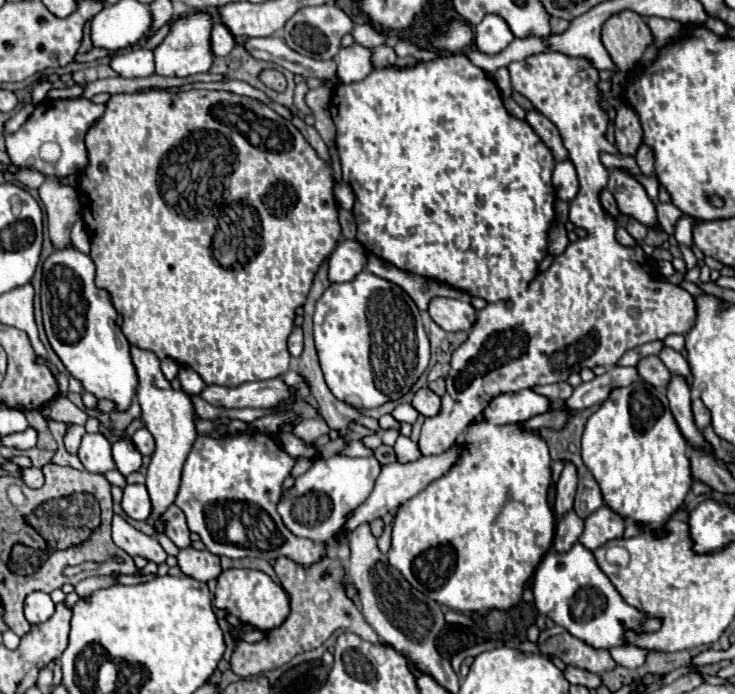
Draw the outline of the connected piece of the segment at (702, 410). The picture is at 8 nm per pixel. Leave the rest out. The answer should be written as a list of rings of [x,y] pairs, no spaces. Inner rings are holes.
[[[699,398],[693,400],[693,416],[695,416],[695,424],[697,424],[699,430],[703,430],[705,426],[711,424],[711,414],[709,414],[709,410],[705,408],[705,404]]]

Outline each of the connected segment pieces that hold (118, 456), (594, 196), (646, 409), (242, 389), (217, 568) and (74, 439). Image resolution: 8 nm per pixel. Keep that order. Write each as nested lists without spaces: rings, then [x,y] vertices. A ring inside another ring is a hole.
[[[129,438],[113,444],[113,460],[115,460],[117,470],[123,476],[127,476],[131,472],[137,472],[139,466],[141,466],[141,454],[135,450],[135,446]]]
[[[539,52],[527,56],[525,60],[509,64],[509,74],[511,74],[513,88],[525,98],[529,98],[531,104],[543,116],[547,116],[561,132],[563,144],[569,150],[569,158],[577,168],[579,186],[581,186],[579,194],[571,202],[569,220],[573,224],[581,224],[583,228],[587,228],[589,236],[585,240],[569,244],[563,254],[555,256],[553,264],[547,268],[547,276],[545,272],[541,272],[523,294],[511,300],[487,304],[487,308],[479,310],[477,322],[469,332],[469,340],[453,352],[451,370],[447,376],[447,392],[443,396],[443,408],[437,416],[427,418],[421,428],[421,438],[417,444],[423,456],[441,454],[447,448],[451,448],[451,444],[457,442],[457,436],[475,418],[481,416],[483,408],[495,396],[505,392],[517,392],[523,388],[533,388],[537,384],[563,382],[571,372],[581,372],[583,368],[595,368],[599,364],[615,366],[617,360],[631,348],[637,348],[645,342],[663,340],[669,334],[687,334],[689,328],[695,324],[695,316],[697,316],[695,298],[681,286],[657,278],[657,266],[653,266],[653,262],[643,252],[643,248],[621,246],[615,240],[613,218],[605,216],[601,210],[599,192],[607,186],[609,170],[601,164],[599,154],[601,152],[617,154],[618,150],[605,138],[609,118],[607,112],[601,108],[601,90],[597,86],[599,70],[593,68],[593,64],[589,64],[589,60],[585,58],[571,58],[561,52]],[[631,308],[637,310],[637,316],[631,316]],[[593,332],[595,332],[595,342],[581,342],[585,336]],[[577,342],[579,342],[579,354],[569,354],[569,346]]]
[[[643,380],[613,390],[609,400],[605,400],[599,410],[587,420],[583,432],[583,462],[597,480],[605,504],[613,508],[613,512],[617,512],[621,518],[633,518],[637,524],[651,532],[661,532],[661,528],[665,528],[665,520],[669,520],[673,512],[685,504],[685,496],[691,490],[693,482],[687,442],[669,410],[667,396]]]
[[[283,376],[265,380],[265,382],[245,382],[239,386],[205,386],[201,398],[213,406],[223,408],[277,408],[291,402],[289,386],[283,382]]]
[[[189,546],[179,552],[177,560],[185,576],[193,576],[201,582],[209,582],[221,574],[221,562],[209,550],[195,550]]]
[[[69,424],[67,426],[67,432],[63,436],[65,440],[65,448],[71,452],[71,454],[77,454],[77,448],[79,448],[79,442],[85,434],[85,428],[83,426],[77,426],[77,424]]]

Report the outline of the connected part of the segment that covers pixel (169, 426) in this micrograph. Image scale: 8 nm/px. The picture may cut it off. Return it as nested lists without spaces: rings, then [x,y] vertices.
[[[131,346],[131,358],[133,364],[137,368],[137,376],[139,376],[139,388],[137,388],[137,400],[141,404],[141,410],[147,414],[151,412],[151,416],[141,416],[145,422],[145,428],[153,434],[157,448],[151,456],[151,464],[147,468],[147,490],[149,490],[149,498],[151,498],[151,516],[149,520],[153,522],[153,528],[157,534],[161,534],[165,530],[165,526],[161,524],[161,516],[165,514],[165,510],[175,502],[177,490],[179,490],[179,482],[181,482],[181,468],[183,462],[197,438],[197,430],[195,430],[195,412],[193,412],[193,404],[189,400],[189,396],[183,390],[173,390],[169,380],[163,376],[161,366],[159,366],[159,358],[149,352],[149,350],[141,350],[137,346]]]

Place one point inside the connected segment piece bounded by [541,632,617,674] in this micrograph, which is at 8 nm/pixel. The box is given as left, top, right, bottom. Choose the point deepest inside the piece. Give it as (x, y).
(573, 652)

